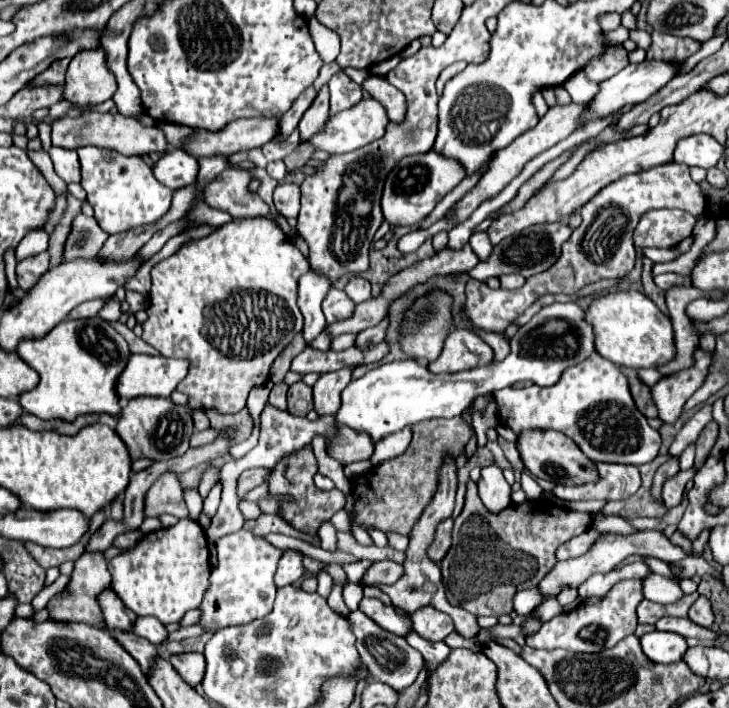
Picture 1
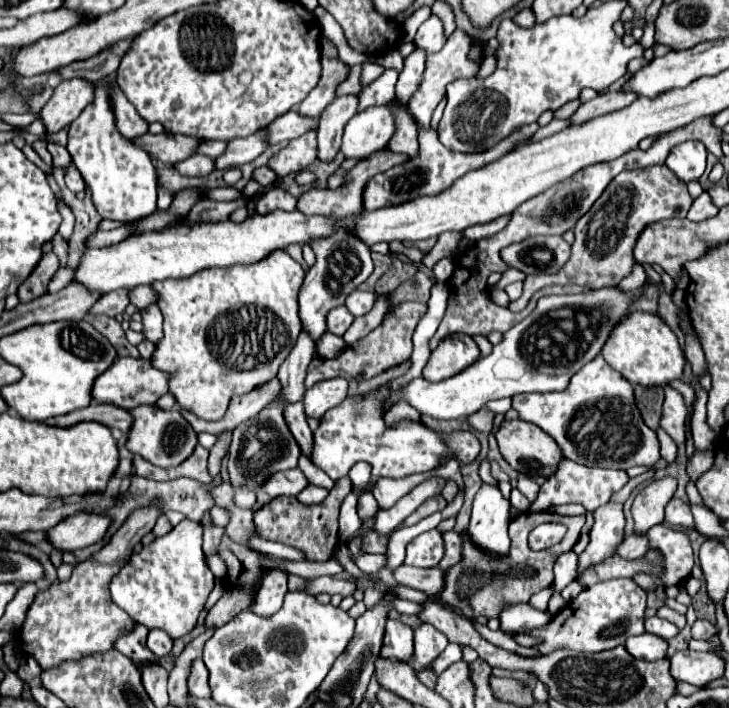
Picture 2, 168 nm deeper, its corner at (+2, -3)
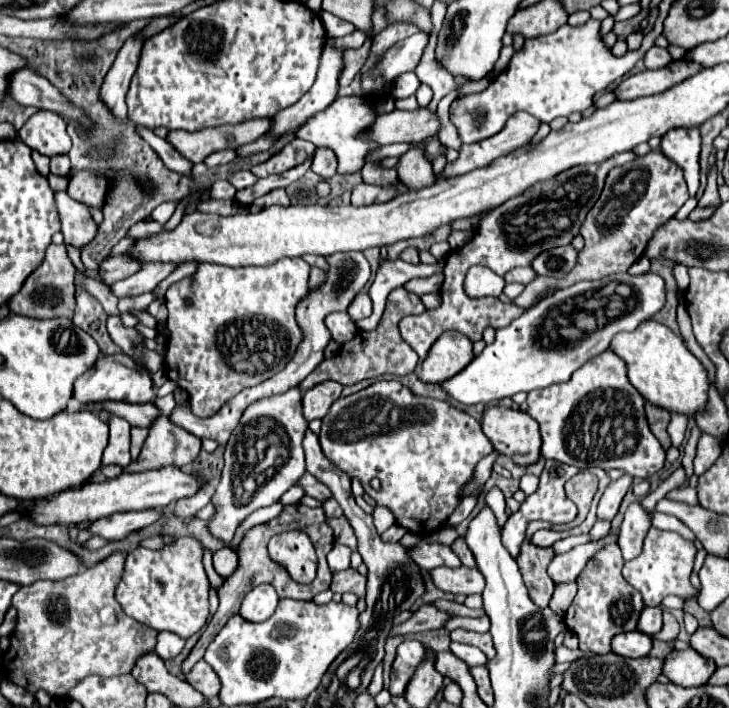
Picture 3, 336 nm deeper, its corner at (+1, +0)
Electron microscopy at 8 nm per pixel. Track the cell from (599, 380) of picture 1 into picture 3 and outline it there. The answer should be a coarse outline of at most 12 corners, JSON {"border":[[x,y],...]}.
{"border":[[611,350],[533,390],[541,456],[649,478],[665,466]]}

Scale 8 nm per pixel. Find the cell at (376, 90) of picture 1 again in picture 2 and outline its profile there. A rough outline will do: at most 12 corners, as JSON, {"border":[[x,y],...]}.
{"border":[[386,103],[396,131],[388,143],[394,153],[418,153],[418,129],[406,103]]}

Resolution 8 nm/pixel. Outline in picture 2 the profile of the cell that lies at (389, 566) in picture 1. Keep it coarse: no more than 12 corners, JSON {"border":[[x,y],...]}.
{"border":[[412,565],[394,569],[400,585],[438,595],[444,571]]}

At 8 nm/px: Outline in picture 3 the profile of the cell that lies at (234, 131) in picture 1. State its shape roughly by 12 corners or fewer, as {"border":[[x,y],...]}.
{"border":[[337,98],[297,138],[333,150],[339,174],[365,166],[377,142],[361,138],[375,114],[365,98]]}

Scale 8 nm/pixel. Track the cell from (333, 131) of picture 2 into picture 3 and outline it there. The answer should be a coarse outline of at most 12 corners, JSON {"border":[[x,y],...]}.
{"border":[[317,148],[311,170],[323,180],[337,170],[335,154]]}

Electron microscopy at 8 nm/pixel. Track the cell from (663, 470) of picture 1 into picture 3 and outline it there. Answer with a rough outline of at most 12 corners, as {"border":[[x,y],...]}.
{"border":[[633,502],[617,540],[623,560],[639,556],[651,514]]}

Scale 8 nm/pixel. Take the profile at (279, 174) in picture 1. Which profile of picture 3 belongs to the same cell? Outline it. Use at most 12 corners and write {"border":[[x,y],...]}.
{"border":[[237,170],[227,178],[237,190],[255,184],[249,170]]}

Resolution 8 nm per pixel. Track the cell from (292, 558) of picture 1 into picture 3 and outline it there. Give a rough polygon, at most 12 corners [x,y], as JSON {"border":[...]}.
{"border":[[255,586],[243,598],[239,616],[265,622],[279,596],[273,586]]}

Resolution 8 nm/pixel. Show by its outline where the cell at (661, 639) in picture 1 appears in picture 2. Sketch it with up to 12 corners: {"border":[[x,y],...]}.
{"border":[[652,633],[628,637],[624,647],[644,661],[664,659],[668,641]]}

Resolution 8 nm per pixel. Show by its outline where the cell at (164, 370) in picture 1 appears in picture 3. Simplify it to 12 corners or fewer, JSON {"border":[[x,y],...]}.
{"border":[[125,354],[99,356],[73,384],[73,400],[149,402],[147,370]]}

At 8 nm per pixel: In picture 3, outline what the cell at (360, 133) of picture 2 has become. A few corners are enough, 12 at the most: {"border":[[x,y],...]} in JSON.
{"border":[[429,108],[393,110],[375,120],[375,142],[421,142],[441,130]]}

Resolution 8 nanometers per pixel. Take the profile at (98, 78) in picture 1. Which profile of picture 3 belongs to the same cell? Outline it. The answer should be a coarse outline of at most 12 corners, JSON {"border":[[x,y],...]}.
{"border":[[39,110],[19,138],[43,156],[69,154],[67,122]]}

